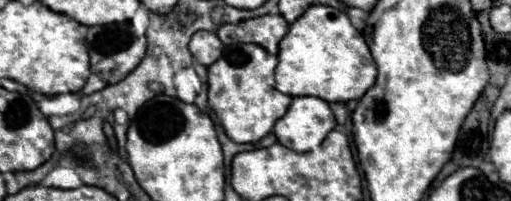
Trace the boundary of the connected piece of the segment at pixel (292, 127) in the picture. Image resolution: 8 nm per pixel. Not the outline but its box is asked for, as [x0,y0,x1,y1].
[275,97,335,153]

